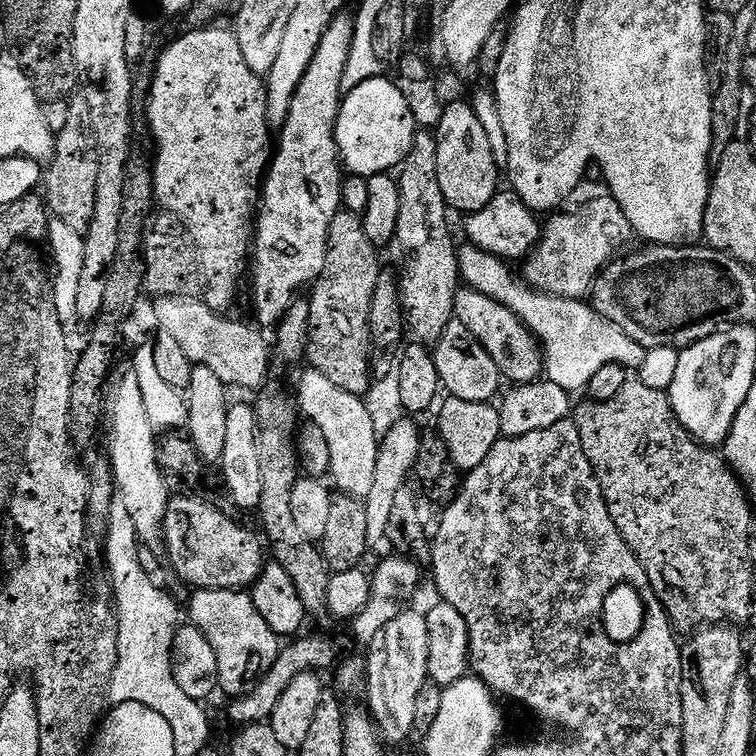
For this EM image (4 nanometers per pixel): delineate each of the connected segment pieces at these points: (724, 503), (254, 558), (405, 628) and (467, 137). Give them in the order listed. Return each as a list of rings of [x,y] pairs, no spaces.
[[[629,382],[626,386],[622,386],[622,391],[619,394],[614,394],[614,398],[592,400],[587,403],[581,408],[579,405],[574,412],[584,453],[592,464],[592,473],[595,474],[597,482],[600,483],[600,489],[604,495],[606,506],[610,510],[610,518],[614,522],[614,526],[618,526],[618,530],[624,541],[630,546],[630,550],[638,558],[638,562],[642,562],[648,575],[648,588],[655,592],[656,596],[663,602],[673,629],[679,630],[681,633],[684,631],[688,632],[687,634],[692,634],[705,626],[740,626],[743,620],[750,619],[752,616],[752,568],[754,568],[754,562],[750,558],[748,535],[750,534],[750,522],[754,519],[754,512],[748,509],[750,497],[741,477],[729,468],[727,460],[719,451],[695,440],[682,426],[682,422],[678,422],[665,390],[650,390],[650,386],[645,384]]]
[[[173,495],[168,501],[164,519],[164,547],[172,568],[193,589],[251,589],[266,563],[266,548],[261,537],[212,504],[199,500],[199,495]]]
[[[423,611],[400,612],[398,618],[394,618],[394,622],[386,626],[378,647],[372,651],[376,650],[377,652],[367,653],[366,656],[366,704],[372,710],[376,710],[380,704],[379,731],[389,745],[400,744],[411,734],[416,722],[418,723],[415,703],[419,690],[428,681],[430,634],[427,615]]]
[[[449,103],[443,110],[445,112],[440,116],[440,125],[434,128],[438,146],[438,186],[442,186],[449,209],[456,211],[457,208],[461,214],[477,212],[496,196],[496,183],[502,180],[502,172],[494,158],[494,150],[490,150],[486,126],[478,122],[478,114],[471,103]]]

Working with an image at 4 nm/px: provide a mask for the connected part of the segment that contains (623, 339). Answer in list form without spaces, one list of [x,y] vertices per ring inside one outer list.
[[[464,246],[459,249],[458,255],[463,283],[509,308],[530,329],[542,345],[546,378],[562,386],[562,390],[576,394],[579,388],[580,391],[587,389],[590,378],[594,378],[602,366],[620,364],[629,370],[639,370],[642,366],[646,349],[604,316],[599,316],[591,303],[538,292],[517,273],[516,277],[500,257],[491,256],[480,248]]]

